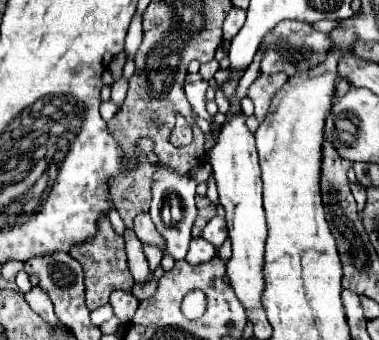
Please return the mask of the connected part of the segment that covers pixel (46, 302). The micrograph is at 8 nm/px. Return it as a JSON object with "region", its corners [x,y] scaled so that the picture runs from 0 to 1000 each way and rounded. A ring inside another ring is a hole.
{"region":[[[92,841],[82,847],[77,859],[66,859],[66,882],[71,894],[87,906],[87,918],[98,918],[113,941],[124,941],[129,953],[145,953],[156,947],[145,918],[140,918],[140,894],[135,894],[135,876],[124,871],[124,859],[113,859],[113,847]]]}

